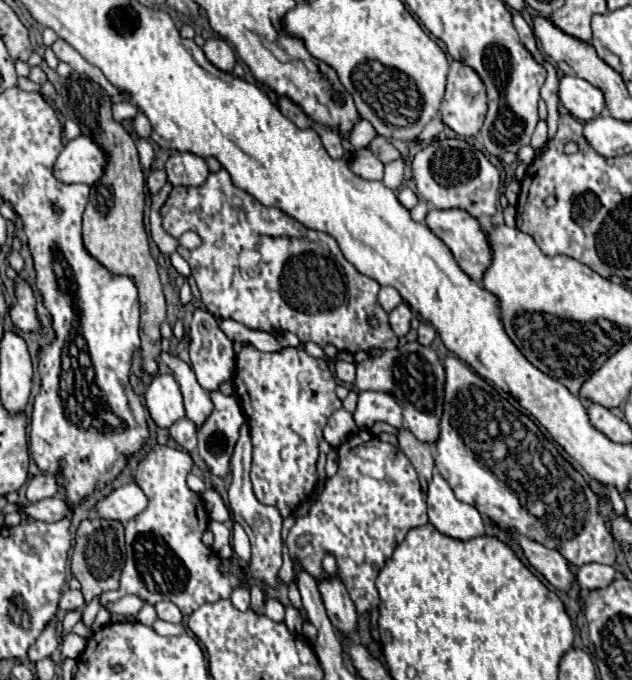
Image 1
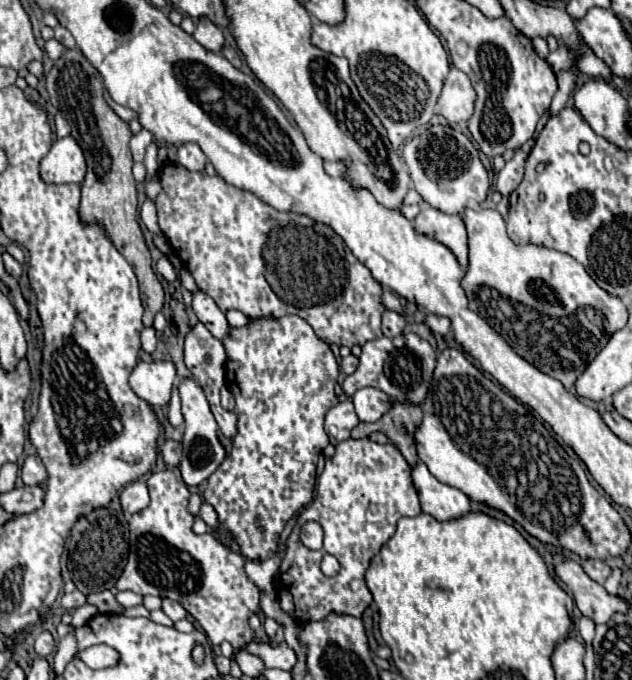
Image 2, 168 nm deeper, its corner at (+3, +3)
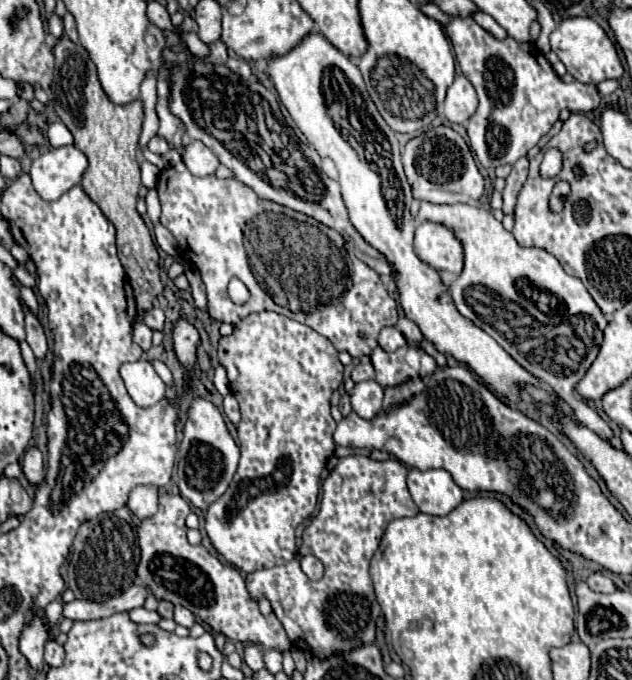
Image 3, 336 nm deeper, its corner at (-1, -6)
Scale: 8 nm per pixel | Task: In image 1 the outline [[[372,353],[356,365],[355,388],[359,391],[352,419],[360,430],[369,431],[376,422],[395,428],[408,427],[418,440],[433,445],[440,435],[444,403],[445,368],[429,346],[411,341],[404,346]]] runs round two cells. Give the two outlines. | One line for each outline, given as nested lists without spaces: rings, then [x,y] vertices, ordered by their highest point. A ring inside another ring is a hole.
[[[411,341],[404,346],[372,353],[364,360],[356,365],[355,373],[355,388],[359,392],[363,391],[381,391],[388,392],[399,406],[402,408],[404,418],[404,426],[408,427],[418,440],[427,442],[433,445],[440,435],[440,419],[442,416],[442,405],[444,403],[444,383],[445,383],[445,368],[443,361],[440,360],[438,354],[429,346],[422,346],[417,341]]]
[[[359,392],[352,419],[360,430],[369,431],[376,422],[395,428],[404,427],[402,408],[388,392]]]

